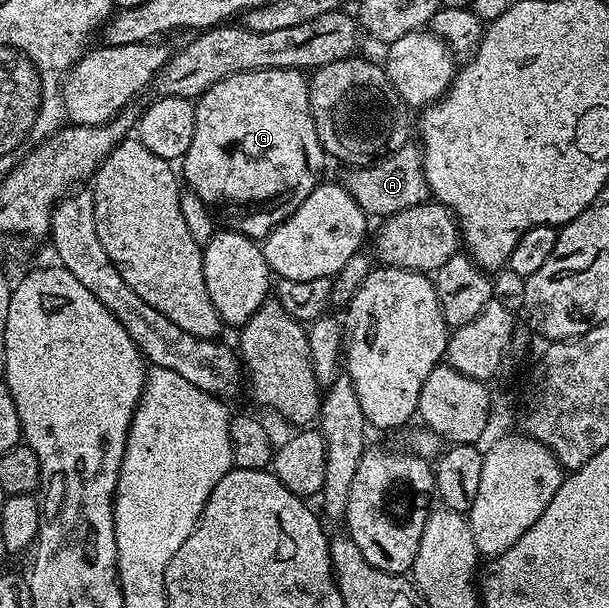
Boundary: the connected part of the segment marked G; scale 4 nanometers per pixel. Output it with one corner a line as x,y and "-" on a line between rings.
251,70
250,72
242,72
234,76
226,76
226,80
218,80
218,84
214,84
205,94
195,99
195,104
194,140
190,140
190,148
185,152
182,159
182,165
184,165
182,178
186,183
187,189
199,196
210,208
217,208
216,206
264,206
261,210
242,211
240,219
234,222
234,226
240,233
247,234
250,238
257,240
267,238
268,233
271,230
275,230
280,223
285,222
292,215
293,210
302,204
302,200
306,200
306,196
310,196
310,192
314,192
322,182
320,173
324,170
326,155
322,144
318,140
318,132
316,131
314,116
310,108
308,78
299,70

